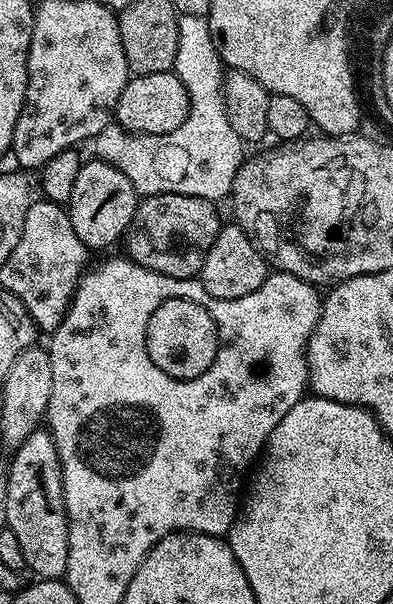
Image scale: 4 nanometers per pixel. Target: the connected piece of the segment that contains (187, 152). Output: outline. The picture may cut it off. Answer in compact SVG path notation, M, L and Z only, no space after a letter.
M179 16L178 29L180 42L172 71L188 90L190 109L184 122L176 130L159 136L125 132L118 123L111 123L94 137L93 155L128 174L139 197L171 192L218 202L221 196L223 199L230 195L230 187L244 159L244 141L232 130L232 122L228 122L222 93L224 65L207 17Z

